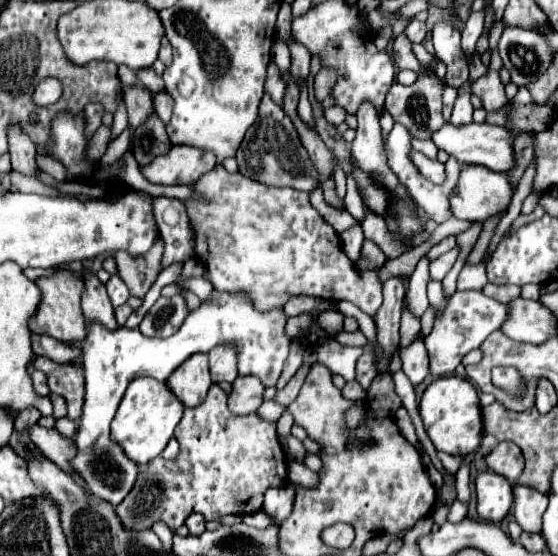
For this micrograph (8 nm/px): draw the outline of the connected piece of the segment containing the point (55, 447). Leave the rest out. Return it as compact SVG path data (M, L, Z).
M33 424L27 428L31 442L49 458L53 460L63 472L67 472L87 494L91 494L91 490L87 490L87 484L83 482L83 478L73 470L71 460L75 458L75 438L65 438L57 428L43 428L39 424Z

